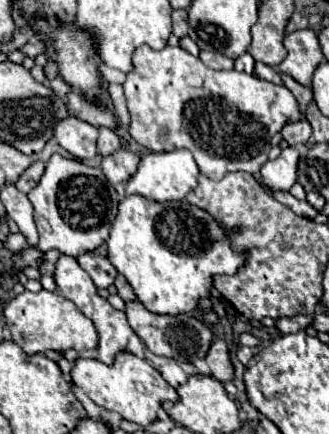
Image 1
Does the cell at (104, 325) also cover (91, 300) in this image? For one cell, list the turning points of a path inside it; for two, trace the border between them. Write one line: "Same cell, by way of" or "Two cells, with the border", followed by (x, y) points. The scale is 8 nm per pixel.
Same cell, by way of (101, 311)

